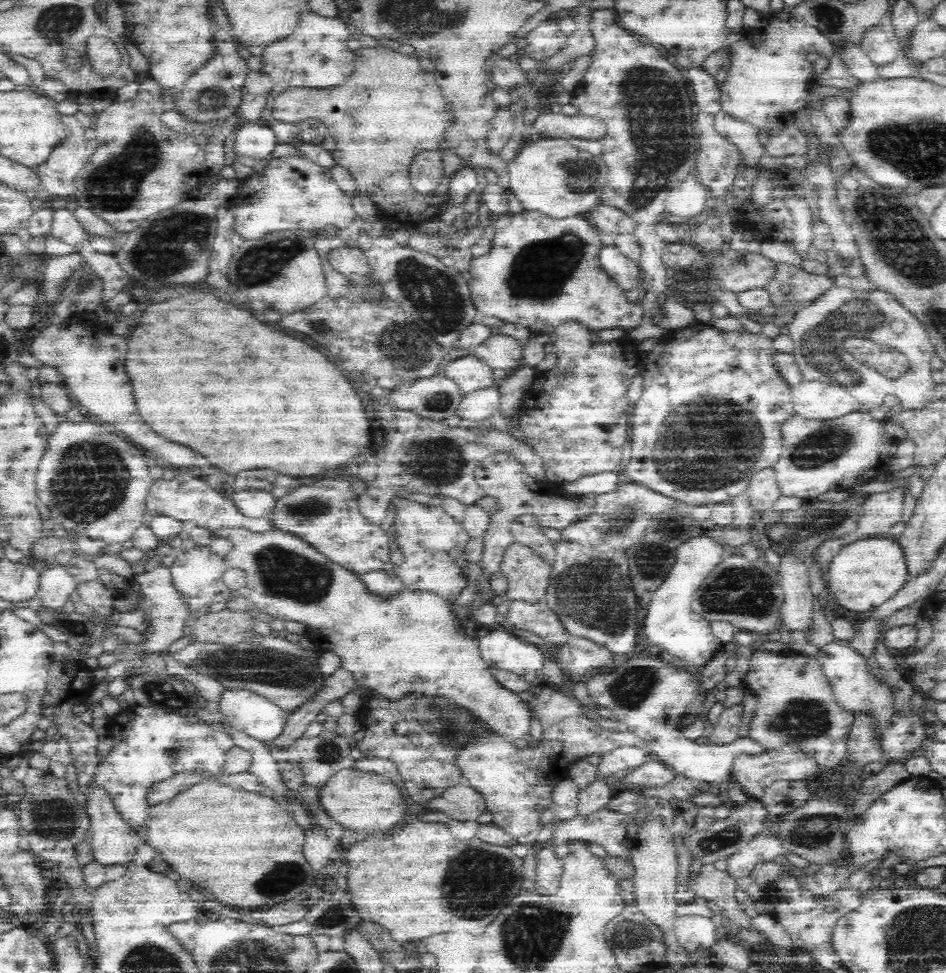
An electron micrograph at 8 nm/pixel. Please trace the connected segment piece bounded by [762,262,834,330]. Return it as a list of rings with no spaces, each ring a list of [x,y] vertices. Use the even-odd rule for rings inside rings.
[[[772,262],[772,278],[768,278],[768,282],[762,288],[768,292],[768,306],[772,306],[776,310],[772,324],[776,324],[778,330],[782,330],[782,326],[788,326],[794,322],[794,318],[796,318],[796,314],[800,314],[800,310],[810,308],[814,302],[824,298],[824,294],[828,290],[832,290],[834,286],[828,276],[808,274],[796,264]]]

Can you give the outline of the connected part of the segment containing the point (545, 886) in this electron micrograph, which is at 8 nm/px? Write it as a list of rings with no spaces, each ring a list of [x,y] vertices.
[[[550,848],[538,852],[536,858],[536,892],[542,896],[554,896],[560,890],[564,874],[564,860],[558,858]]]

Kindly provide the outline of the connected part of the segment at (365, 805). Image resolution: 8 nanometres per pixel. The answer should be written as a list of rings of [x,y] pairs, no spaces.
[[[344,768],[332,774],[328,782],[318,788],[318,800],[328,818],[352,832],[356,832],[356,828],[362,828],[364,832],[386,832],[404,812],[400,790],[390,782],[390,778],[360,768]]]

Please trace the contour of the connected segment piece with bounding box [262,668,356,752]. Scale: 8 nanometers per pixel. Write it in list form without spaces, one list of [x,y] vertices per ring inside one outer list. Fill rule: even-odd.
[[[338,670],[334,672],[332,676],[328,676],[326,680],[326,688],[310,702],[310,704],[304,704],[302,708],[294,710],[284,732],[272,740],[272,742],[264,742],[262,746],[272,752],[272,750],[282,750],[282,748],[290,748],[294,746],[298,740],[302,740],[310,728],[310,724],[314,722],[314,718],[324,710],[326,704],[332,704],[334,700],[342,700],[346,694],[350,694],[354,690],[356,682],[354,682],[354,676],[348,674],[346,670]]]

